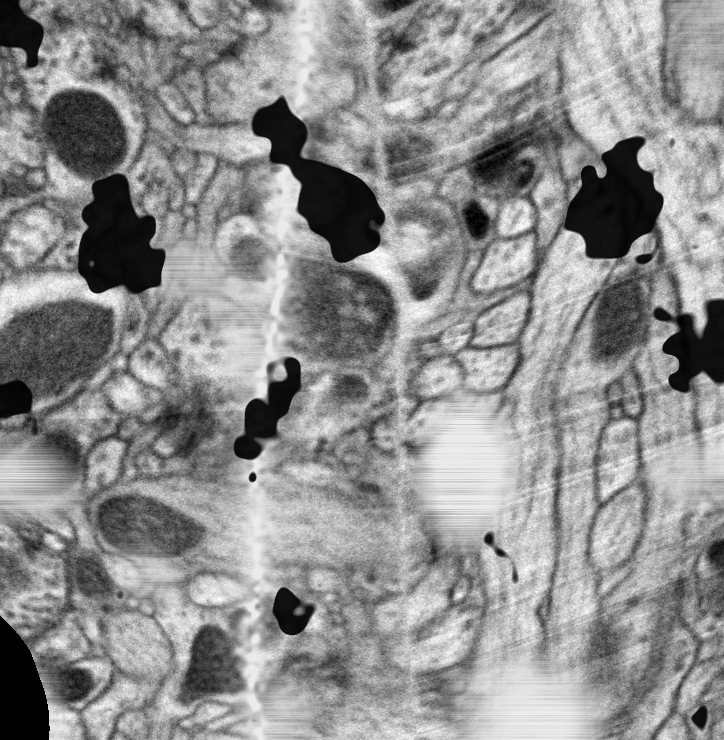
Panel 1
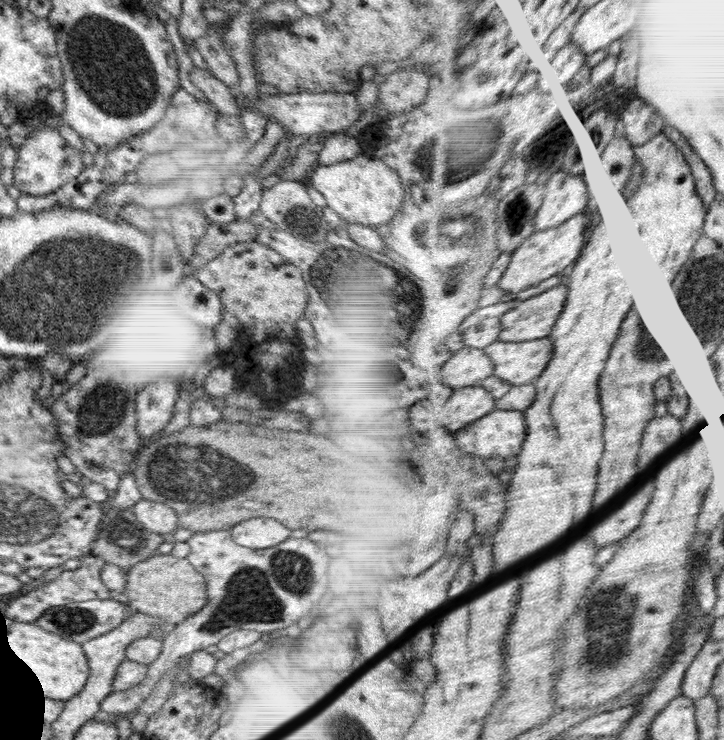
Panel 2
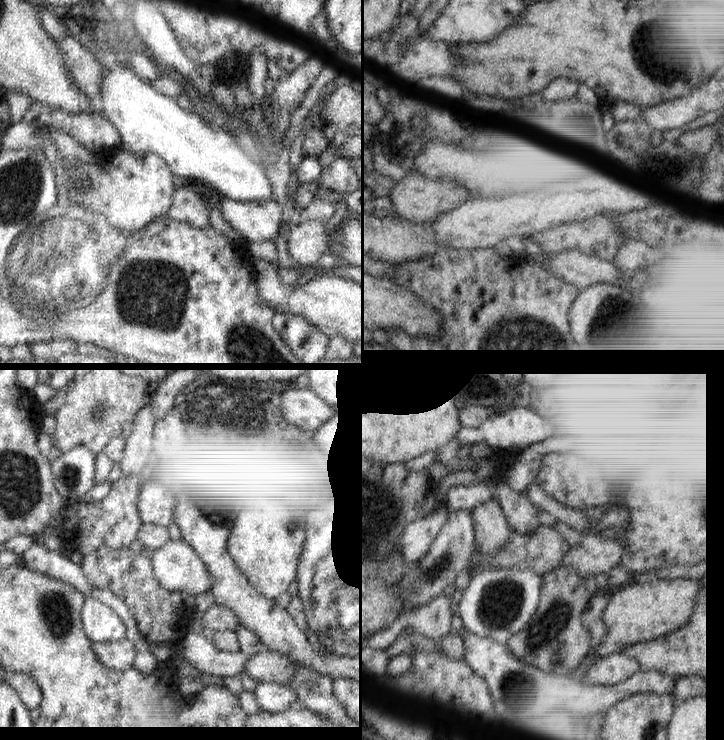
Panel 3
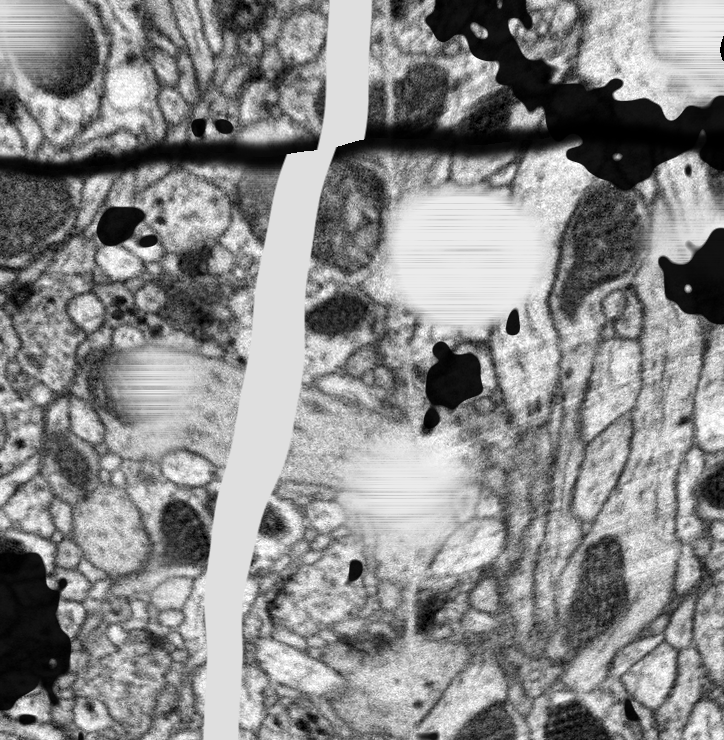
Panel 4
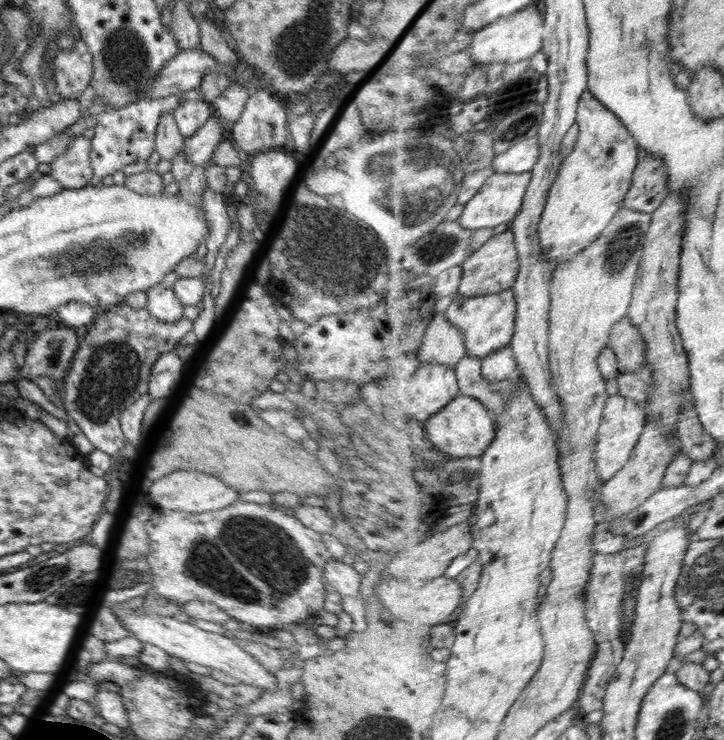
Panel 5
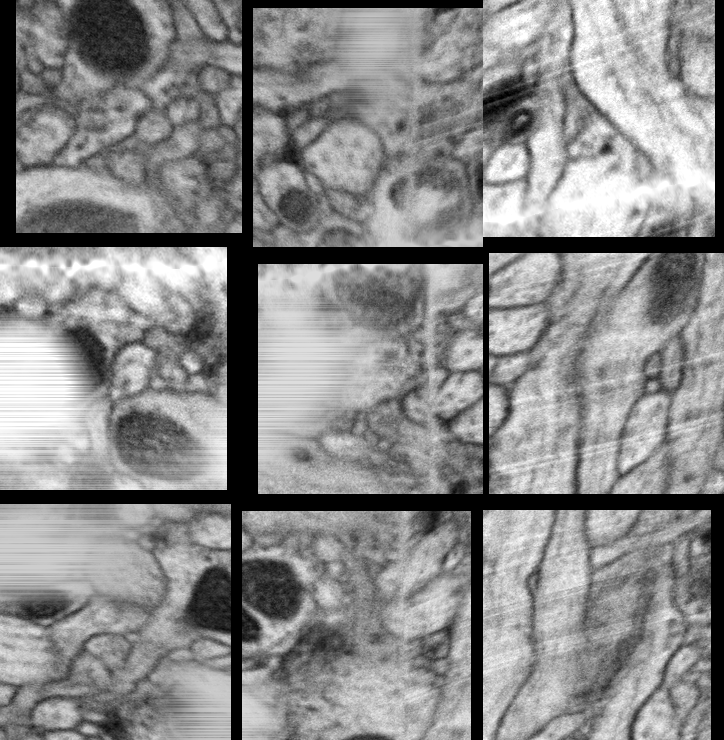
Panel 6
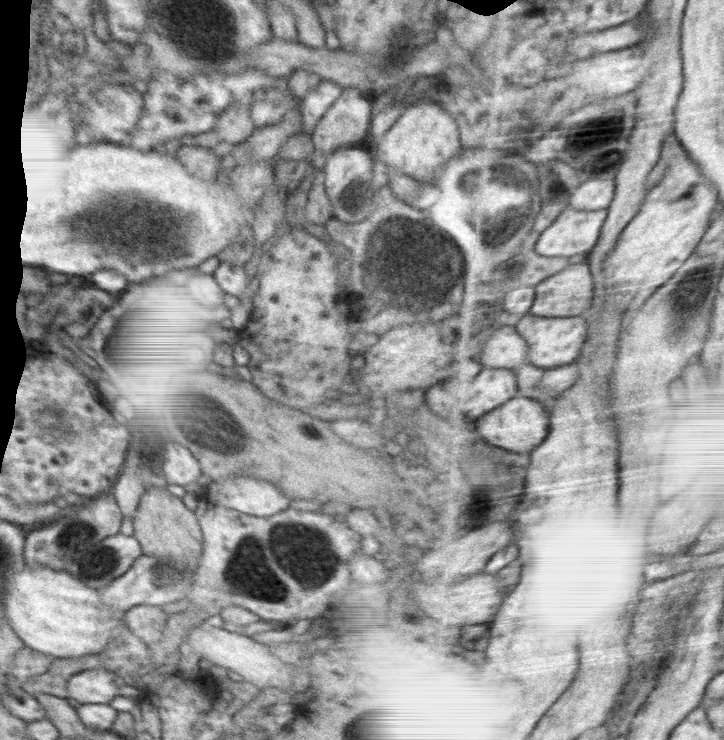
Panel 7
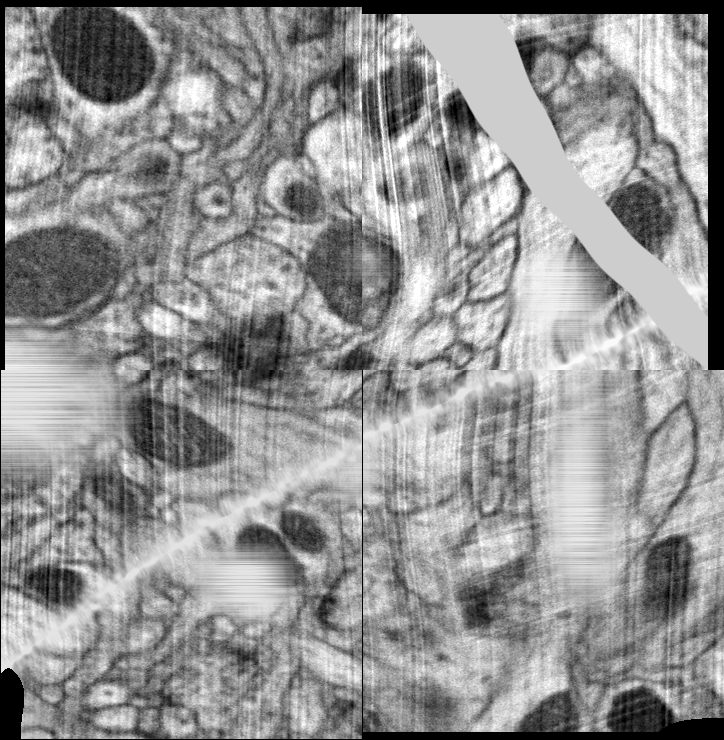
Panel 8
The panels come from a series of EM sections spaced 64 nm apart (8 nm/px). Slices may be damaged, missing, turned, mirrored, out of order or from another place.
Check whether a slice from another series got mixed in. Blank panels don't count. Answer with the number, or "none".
3

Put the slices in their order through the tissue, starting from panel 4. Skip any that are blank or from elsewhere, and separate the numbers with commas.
4, 8, 2, 1, 6, 7, 5

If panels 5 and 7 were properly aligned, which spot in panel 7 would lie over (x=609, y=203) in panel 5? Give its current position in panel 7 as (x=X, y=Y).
(x=684, y=244)

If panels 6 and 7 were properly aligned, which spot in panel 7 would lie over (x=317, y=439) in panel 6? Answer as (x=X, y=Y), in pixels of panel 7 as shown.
(x=331, y=421)

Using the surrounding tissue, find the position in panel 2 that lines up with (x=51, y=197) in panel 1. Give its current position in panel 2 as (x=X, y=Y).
(x=68, y=125)

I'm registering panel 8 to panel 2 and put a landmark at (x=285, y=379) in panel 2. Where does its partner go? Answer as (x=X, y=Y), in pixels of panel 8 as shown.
(x=268, y=369)

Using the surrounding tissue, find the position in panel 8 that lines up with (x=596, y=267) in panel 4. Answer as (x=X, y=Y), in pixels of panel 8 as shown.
(x=598, y=286)

